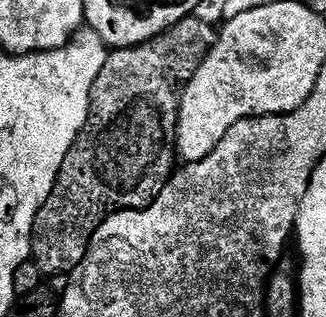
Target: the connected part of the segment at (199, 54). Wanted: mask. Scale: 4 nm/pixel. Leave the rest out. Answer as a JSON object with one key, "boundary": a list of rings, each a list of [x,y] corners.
{"boundary":[[[196,17],[183,19],[181,23],[176,23],[168,31],[163,31],[161,35],[156,35],[152,39],[146,40],[144,43],[137,44],[136,47],[122,47],[113,50],[109,54],[106,65],[102,65],[102,73],[98,73],[98,81],[94,81],[92,86],[92,103],[88,110],[88,120],[84,128],[81,129],[80,135],[77,136],[72,148],[66,153],[66,159],[62,161],[60,169],[60,187],[56,187],[56,195],[52,195],[52,203],[48,203],[48,207],[44,207],[44,211],[40,212],[40,219],[34,217],[34,225],[32,226],[32,254],[31,258],[40,266],[40,270],[45,276],[56,275],[59,271],[63,273],[71,272],[76,267],[86,253],[88,243],[92,240],[92,234],[99,227],[103,219],[107,219],[117,209],[139,209],[152,202],[156,195],[164,188],[164,184],[168,182],[173,174],[172,159],[174,160],[174,136],[176,134],[176,118],[180,116],[180,97],[185,85],[192,80],[193,73],[198,69],[198,65],[202,62],[208,53],[210,46],[210,35],[208,39],[208,27],[204,23],[199,23]]]}

